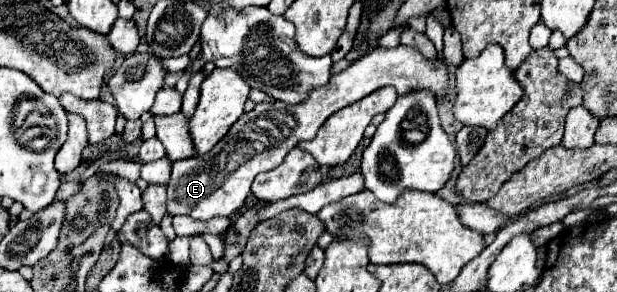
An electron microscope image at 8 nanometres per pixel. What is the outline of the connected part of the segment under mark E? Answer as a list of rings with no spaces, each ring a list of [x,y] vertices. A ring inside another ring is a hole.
[[[409,46],[377,48],[347,70],[335,74],[325,86],[313,88],[307,98],[295,106],[285,102],[257,104],[253,112],[245,112],[207,154],[173,162],[171,180],[167,184],[167,212],[187,214],[195,220],[211,220],[215,216],[231,216],[239,210],[251,190],[257,174],[277,168],[285,156],[301,142],[315,138],[321,124],[337,110],[365,98],[383,86],[395,86],[399,96],[413,90],[429,90],[435,98],[449,92],[449,68],[441,58],[425,58],[419,50]]]

